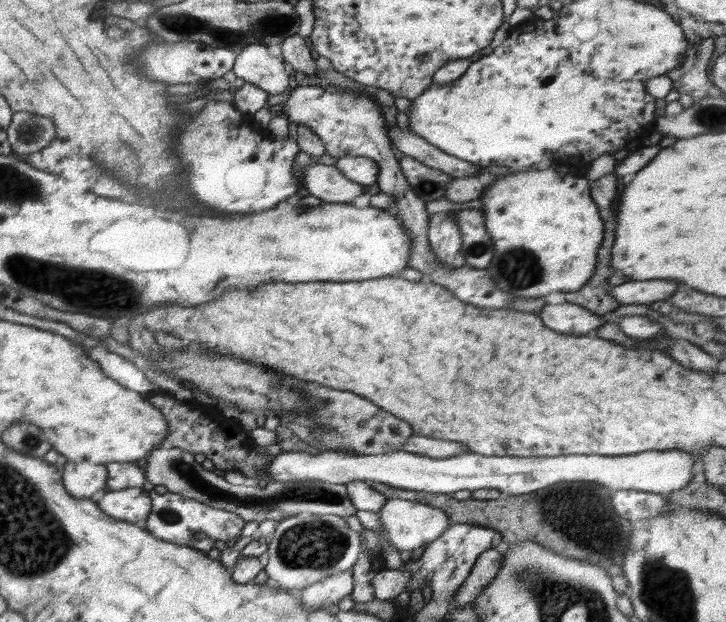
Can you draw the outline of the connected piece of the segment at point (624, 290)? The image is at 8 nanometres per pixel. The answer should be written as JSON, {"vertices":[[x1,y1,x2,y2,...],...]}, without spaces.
{"vertices":[[642,280,642,282,624,282,613,286,610,295,620,304,647,304,657,300,668,300,676,290,680,288,680,282,676,280]]}

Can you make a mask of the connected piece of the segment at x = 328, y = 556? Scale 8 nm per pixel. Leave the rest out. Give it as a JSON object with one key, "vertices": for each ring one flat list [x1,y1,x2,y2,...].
{"vertices":[[300,513,277,521,275,532,267,548,269,561,265,566,270,583,278,588,303,589,320,580,331,577,342,571,354,570,354,563,360,554,359,534,354,532,344,517]]}

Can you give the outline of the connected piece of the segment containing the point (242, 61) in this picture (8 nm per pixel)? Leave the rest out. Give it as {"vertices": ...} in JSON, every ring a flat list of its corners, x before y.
{"vertices":[[254,43,242,47,231,71,243,82,251,82,268,94,280,94,289,87,285,63,283,57,270,55,266,45]]}

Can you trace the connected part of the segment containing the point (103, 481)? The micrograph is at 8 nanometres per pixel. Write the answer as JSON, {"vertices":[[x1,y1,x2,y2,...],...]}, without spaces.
{"vertices":[[88,460,68,462,64,466,63,485,76,498,90,498,107,486,107,468]]}

